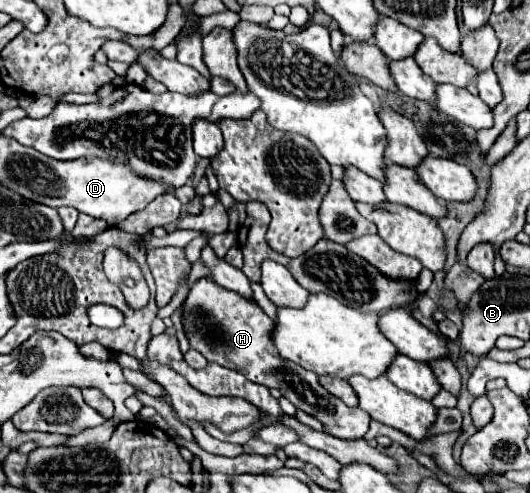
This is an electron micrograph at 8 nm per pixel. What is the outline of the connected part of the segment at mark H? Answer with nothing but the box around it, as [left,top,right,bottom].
[181,278,371,440]

